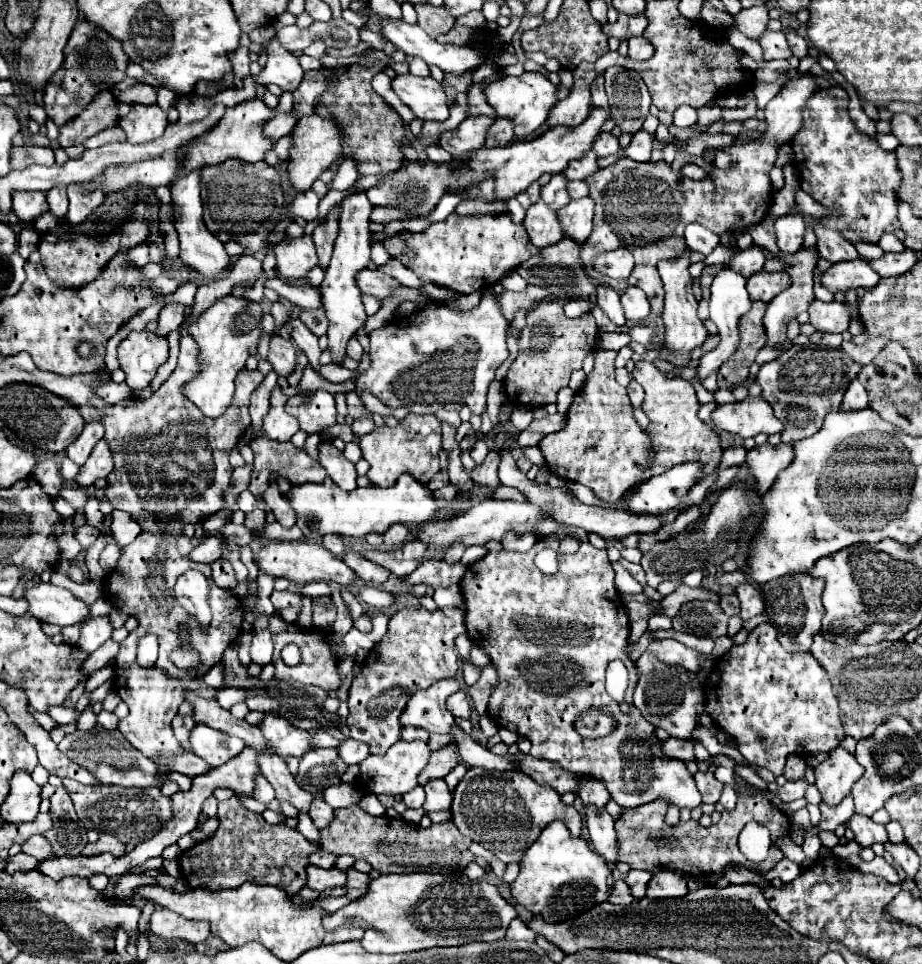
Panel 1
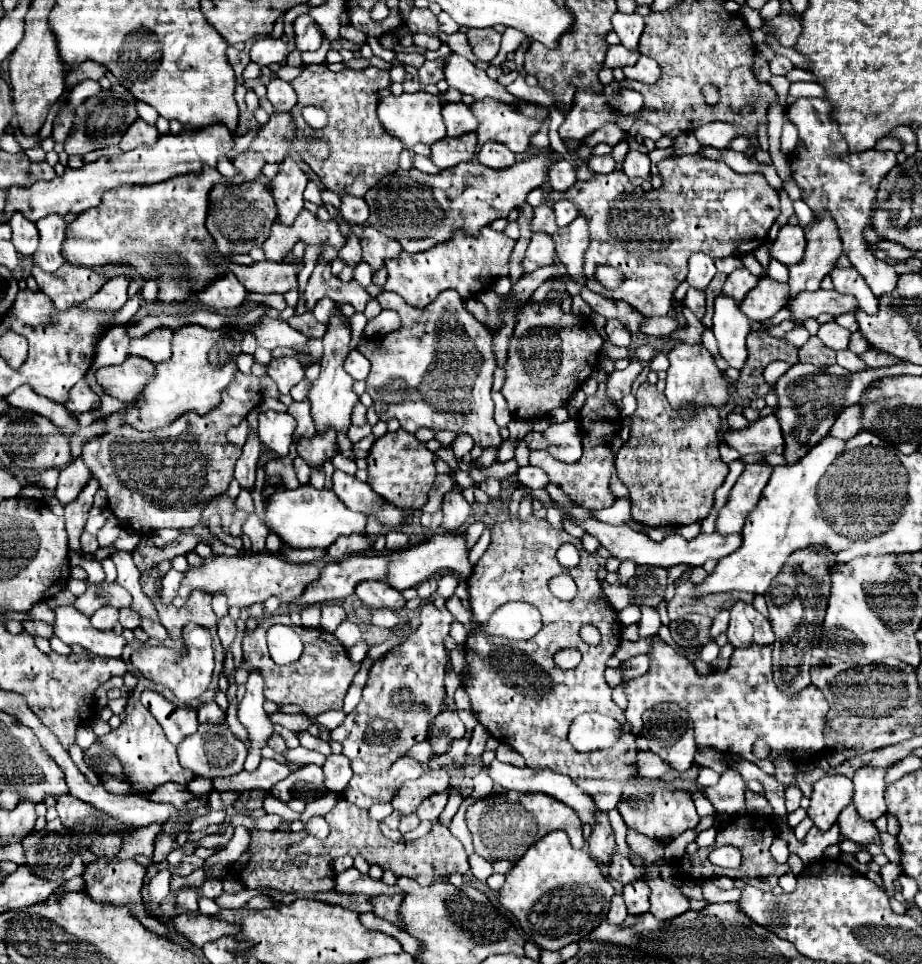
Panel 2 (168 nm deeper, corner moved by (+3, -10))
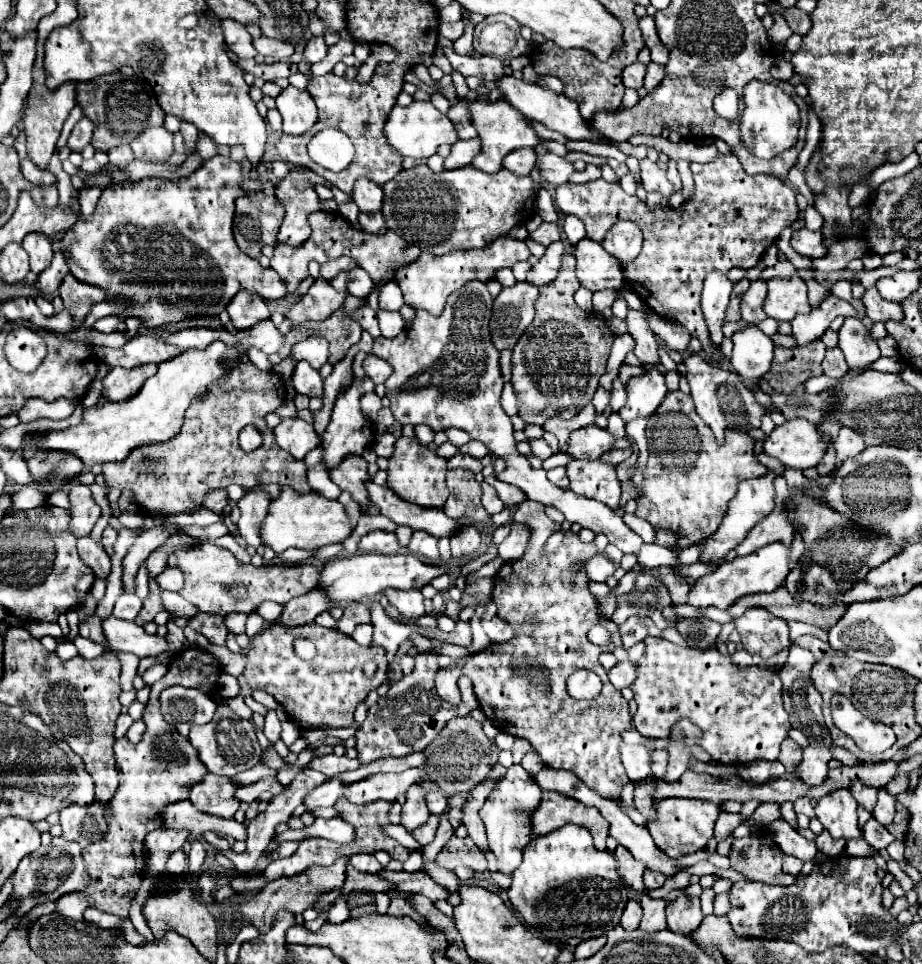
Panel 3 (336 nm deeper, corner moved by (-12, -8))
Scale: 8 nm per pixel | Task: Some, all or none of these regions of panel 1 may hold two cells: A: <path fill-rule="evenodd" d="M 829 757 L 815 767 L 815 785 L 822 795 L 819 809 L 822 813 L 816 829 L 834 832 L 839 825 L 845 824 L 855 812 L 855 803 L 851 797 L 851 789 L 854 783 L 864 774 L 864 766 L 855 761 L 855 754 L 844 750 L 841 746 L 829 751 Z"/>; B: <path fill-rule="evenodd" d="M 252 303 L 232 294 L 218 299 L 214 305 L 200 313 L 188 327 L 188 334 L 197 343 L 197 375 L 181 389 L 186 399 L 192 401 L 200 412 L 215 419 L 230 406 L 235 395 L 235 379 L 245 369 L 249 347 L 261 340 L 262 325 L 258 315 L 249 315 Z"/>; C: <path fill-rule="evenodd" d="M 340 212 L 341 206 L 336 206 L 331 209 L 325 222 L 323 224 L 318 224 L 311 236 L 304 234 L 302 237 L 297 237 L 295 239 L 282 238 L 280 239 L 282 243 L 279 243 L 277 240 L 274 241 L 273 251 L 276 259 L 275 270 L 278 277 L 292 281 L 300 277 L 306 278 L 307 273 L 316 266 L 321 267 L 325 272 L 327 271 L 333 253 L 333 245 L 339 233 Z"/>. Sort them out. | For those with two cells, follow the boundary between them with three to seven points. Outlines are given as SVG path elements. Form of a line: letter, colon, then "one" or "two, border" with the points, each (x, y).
A: two, border (850, 795), (848, 794), (833, 806), (822, 803)
B: one
C: two, border (311, 235), (317, 256), (317, 265)

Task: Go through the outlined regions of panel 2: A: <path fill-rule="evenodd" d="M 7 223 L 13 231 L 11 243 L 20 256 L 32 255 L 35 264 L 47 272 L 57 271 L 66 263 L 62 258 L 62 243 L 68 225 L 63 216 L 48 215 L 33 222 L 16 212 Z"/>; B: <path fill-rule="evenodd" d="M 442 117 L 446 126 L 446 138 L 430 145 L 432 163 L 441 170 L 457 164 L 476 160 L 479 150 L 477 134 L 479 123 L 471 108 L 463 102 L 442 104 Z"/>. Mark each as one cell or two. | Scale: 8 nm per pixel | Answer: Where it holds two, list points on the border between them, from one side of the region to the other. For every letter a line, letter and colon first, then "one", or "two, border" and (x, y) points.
A: two, border (36, 222), (38, 243), (32, 255)
B: two, border (473, 132), (459, 135), (446, 136)

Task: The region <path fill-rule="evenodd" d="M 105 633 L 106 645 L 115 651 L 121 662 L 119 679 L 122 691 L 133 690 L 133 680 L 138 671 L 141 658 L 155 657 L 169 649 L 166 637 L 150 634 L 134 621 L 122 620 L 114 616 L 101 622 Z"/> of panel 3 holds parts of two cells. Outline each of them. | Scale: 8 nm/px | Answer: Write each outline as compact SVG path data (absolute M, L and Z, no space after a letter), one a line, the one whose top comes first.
M114 616L101 622L106 645L117 652L134 653L138 658L155 657L169 649L166 637L150 634L134 621L122 620Z
M117 652L115 654L121 662L121 677L119 679L122 691L129 692L133 690L133 680L138 671L140 659L134 653Z

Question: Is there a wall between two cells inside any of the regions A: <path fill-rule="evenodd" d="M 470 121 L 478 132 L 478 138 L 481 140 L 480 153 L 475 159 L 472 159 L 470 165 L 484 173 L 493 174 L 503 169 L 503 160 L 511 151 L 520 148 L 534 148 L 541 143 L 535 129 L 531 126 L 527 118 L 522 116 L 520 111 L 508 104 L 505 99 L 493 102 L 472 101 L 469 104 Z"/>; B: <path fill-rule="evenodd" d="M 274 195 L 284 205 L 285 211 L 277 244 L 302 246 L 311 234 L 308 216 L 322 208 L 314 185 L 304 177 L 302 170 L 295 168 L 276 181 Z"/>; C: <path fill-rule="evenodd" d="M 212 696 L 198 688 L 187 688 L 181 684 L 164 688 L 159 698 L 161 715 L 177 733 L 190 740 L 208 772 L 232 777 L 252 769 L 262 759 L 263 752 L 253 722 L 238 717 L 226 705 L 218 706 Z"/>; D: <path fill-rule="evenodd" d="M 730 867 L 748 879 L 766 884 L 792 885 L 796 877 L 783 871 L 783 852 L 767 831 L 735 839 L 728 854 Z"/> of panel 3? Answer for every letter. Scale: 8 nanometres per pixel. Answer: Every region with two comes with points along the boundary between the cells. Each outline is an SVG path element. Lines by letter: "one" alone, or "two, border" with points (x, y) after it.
A: one
B: one
C: two, border (217, 705), (211, 719), (204, 724), (193, 724), (189, 728), (187, 737)
D: one

